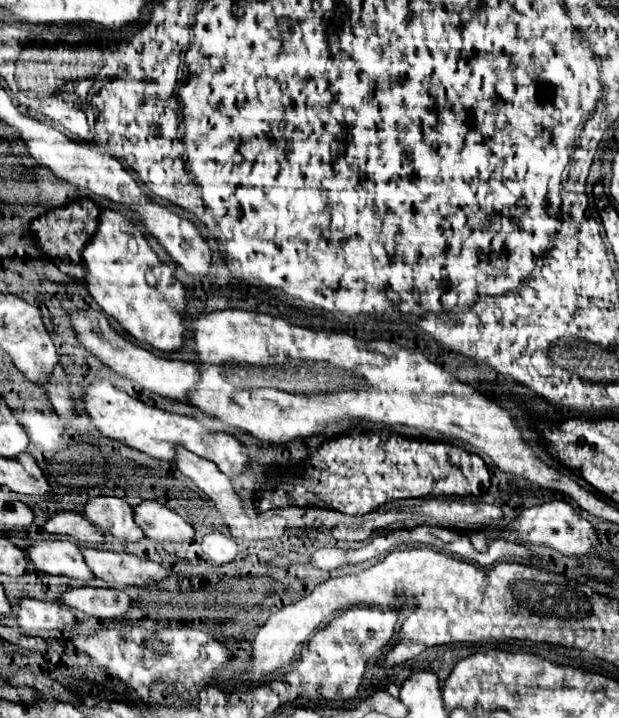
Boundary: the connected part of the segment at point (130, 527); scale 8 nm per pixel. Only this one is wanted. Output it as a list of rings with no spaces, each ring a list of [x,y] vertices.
[[[117,496],[87,498],[81,514],[93,522],[99,530],[109,532],[119,540],[139,540],[143,532],[133,522],[131,504]]]

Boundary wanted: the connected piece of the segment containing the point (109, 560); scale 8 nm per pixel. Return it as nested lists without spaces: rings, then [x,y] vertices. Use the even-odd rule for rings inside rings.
[[[79,546],[93,576],[105,580],[113,588],[123,586],[149,586],[157,584],[165,576],[165,568],[149,558],[141,558],[129,552],[97,550]]]

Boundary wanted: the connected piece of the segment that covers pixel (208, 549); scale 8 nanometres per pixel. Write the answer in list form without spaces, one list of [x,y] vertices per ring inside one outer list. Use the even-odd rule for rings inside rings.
[[[213,532],[213,534],[203,536],[203,538],[199,540],[199,544],[201,544],[203,552],[205,552],[211,560],[215,560],[215,562],[219,562],[219,564],[231,562],[231,560],[235,558],[235,554],[237,554],[237,544],[235,544],[235,540],[233,540],[233,538],[227,538],[227,536],[221,534],[221,532]]]

